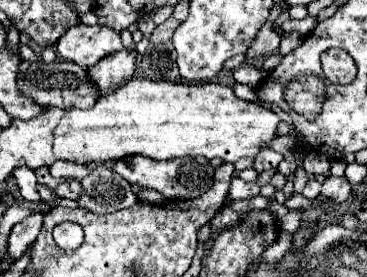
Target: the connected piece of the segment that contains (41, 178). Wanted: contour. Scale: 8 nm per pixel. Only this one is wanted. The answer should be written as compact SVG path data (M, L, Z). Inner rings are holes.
M41 167L36 171L37 182L49 186L54 190L61 182L64 182L68 179L54 179L49 172L48 167Z

